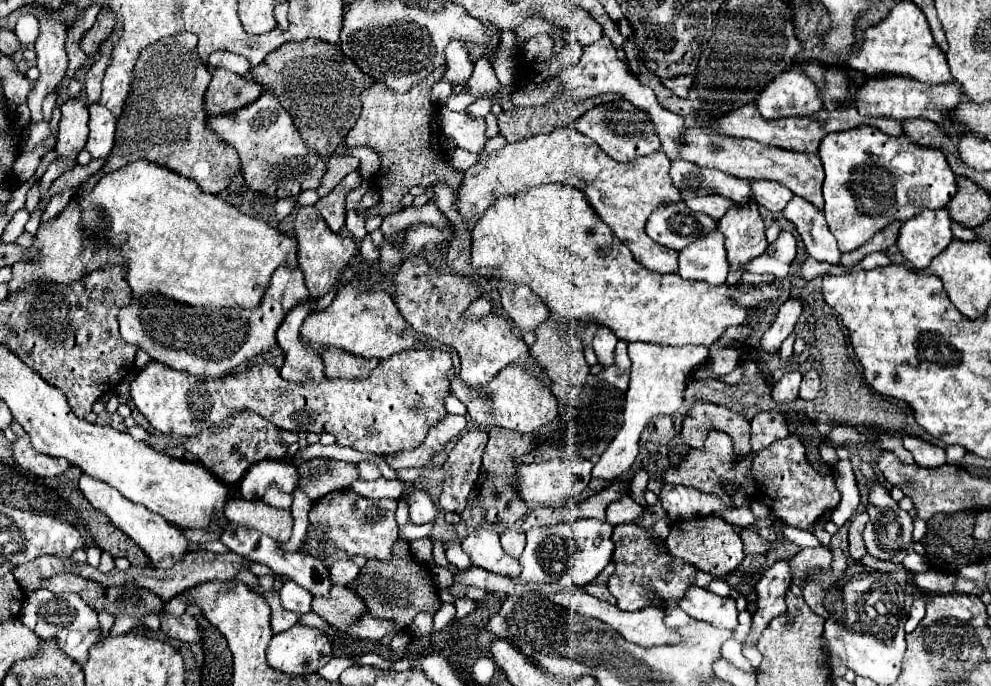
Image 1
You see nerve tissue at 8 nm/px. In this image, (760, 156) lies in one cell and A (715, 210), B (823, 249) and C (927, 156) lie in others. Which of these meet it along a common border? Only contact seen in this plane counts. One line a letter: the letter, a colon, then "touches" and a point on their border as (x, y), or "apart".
A: apart
B: touches (809, 202)
C: touches (823, 180)

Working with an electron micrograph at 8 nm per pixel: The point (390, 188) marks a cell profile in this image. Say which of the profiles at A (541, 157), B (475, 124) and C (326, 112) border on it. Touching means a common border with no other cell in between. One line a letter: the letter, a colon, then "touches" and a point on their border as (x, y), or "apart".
A: touches (461, 183)
B: touches (438, 123)
C: touches (360, 110)

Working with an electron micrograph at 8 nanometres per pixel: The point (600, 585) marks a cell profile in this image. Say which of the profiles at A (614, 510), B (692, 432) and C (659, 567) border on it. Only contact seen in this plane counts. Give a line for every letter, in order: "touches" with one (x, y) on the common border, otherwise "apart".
A: apart
B: apart
C: touches (607, 583)

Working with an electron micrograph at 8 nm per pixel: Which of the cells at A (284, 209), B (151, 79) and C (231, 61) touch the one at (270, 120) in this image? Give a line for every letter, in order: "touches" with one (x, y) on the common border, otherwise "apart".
A: touches (287, 197)
B: touches (225, 141)
C: apart

